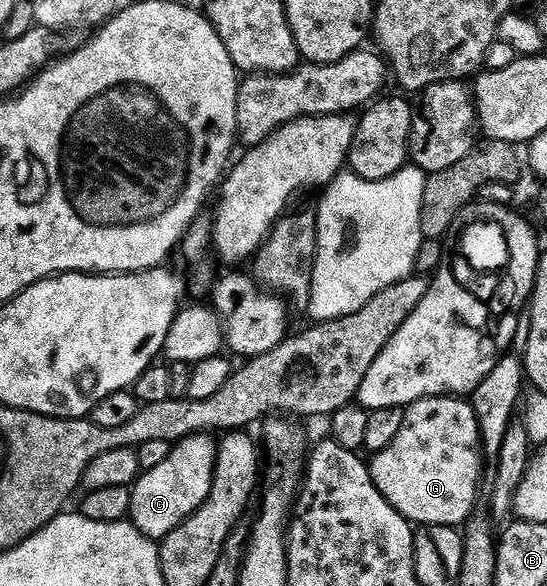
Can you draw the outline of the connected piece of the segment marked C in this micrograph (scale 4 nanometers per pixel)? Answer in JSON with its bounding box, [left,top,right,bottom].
[129,433,218,540]

